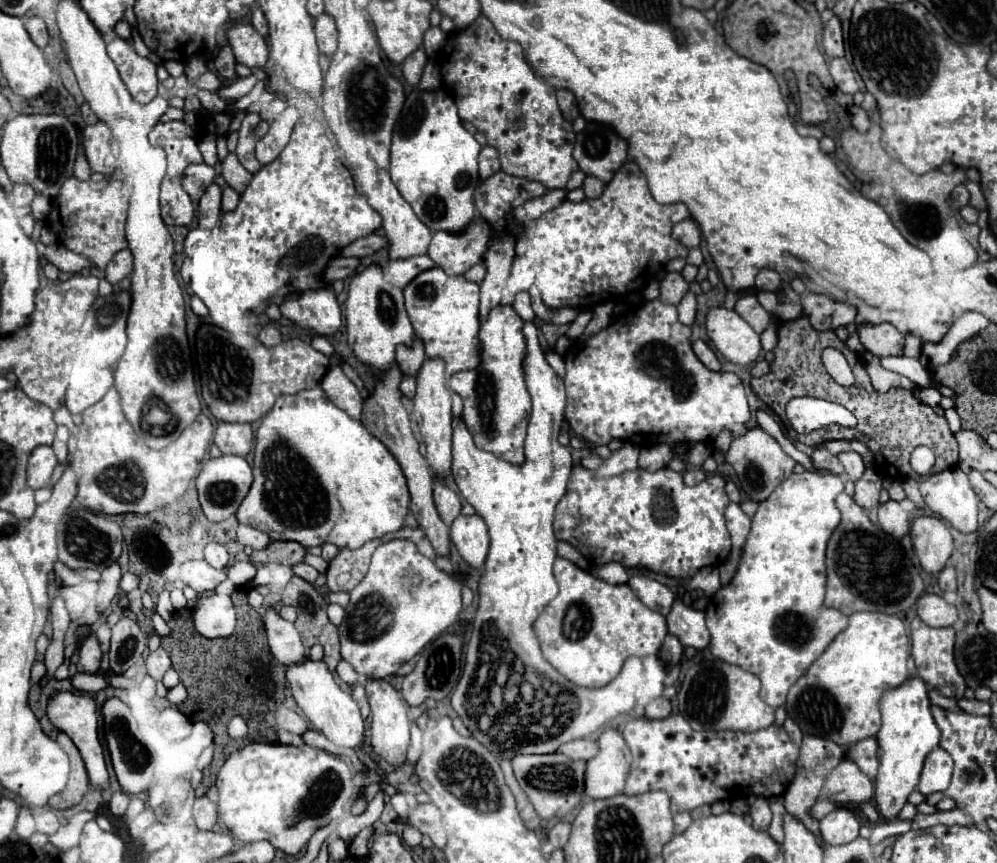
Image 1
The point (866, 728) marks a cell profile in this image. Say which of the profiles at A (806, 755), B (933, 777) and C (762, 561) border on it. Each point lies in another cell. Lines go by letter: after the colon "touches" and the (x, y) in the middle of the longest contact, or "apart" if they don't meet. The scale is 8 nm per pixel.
A: touches (825, 738)
B: apart
C: touches (815, 660)

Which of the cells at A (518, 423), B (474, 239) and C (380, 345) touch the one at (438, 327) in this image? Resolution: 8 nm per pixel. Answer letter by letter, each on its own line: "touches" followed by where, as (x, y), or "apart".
A: touches (478, 355)
B: touches (446, 272)
C: touches (407, 314)

